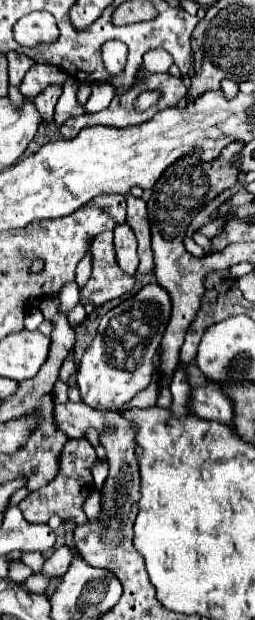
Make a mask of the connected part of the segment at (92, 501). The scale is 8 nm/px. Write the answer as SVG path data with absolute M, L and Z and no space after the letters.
M93 490L93 494L89 494L85 502L85 512L87 512L89 522L93 524L99 522L99 516L101 516L101 492L99 490Z

